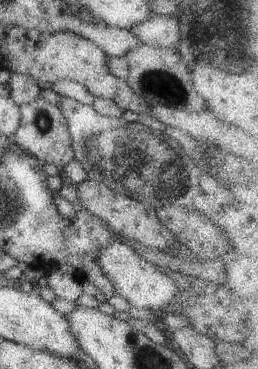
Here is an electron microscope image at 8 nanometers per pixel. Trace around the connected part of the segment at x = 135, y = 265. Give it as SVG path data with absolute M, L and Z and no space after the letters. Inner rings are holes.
M111 242L97 250L97 264L103 275L111 282L115 294L125 299L131 307L142 307L147 310L163 311L173 302L179 290L175 282L161 272L161 268L154 266L148 257L133 252L129 246L122 242Z

